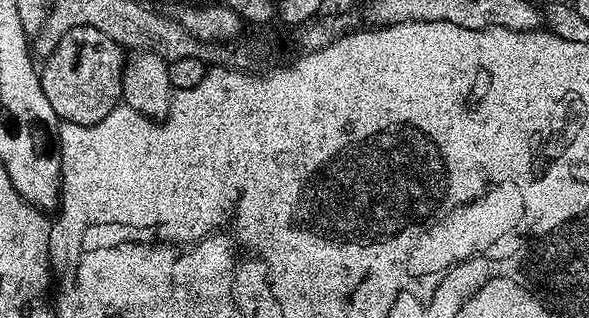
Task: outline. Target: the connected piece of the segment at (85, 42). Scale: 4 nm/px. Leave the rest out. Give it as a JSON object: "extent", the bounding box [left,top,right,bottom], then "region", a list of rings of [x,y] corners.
{"extent":[39,24,125,126],"region":[[[91,24],[77,26],[69,30],[57,42],[53,51],[41,64],[39,81],[49,106],[68,124],[89,126],[101,122],[105,114],[118,108],[123,98],[123,65],[125,49],[122,44],[113,42],[109,34],[93,30]]]}

